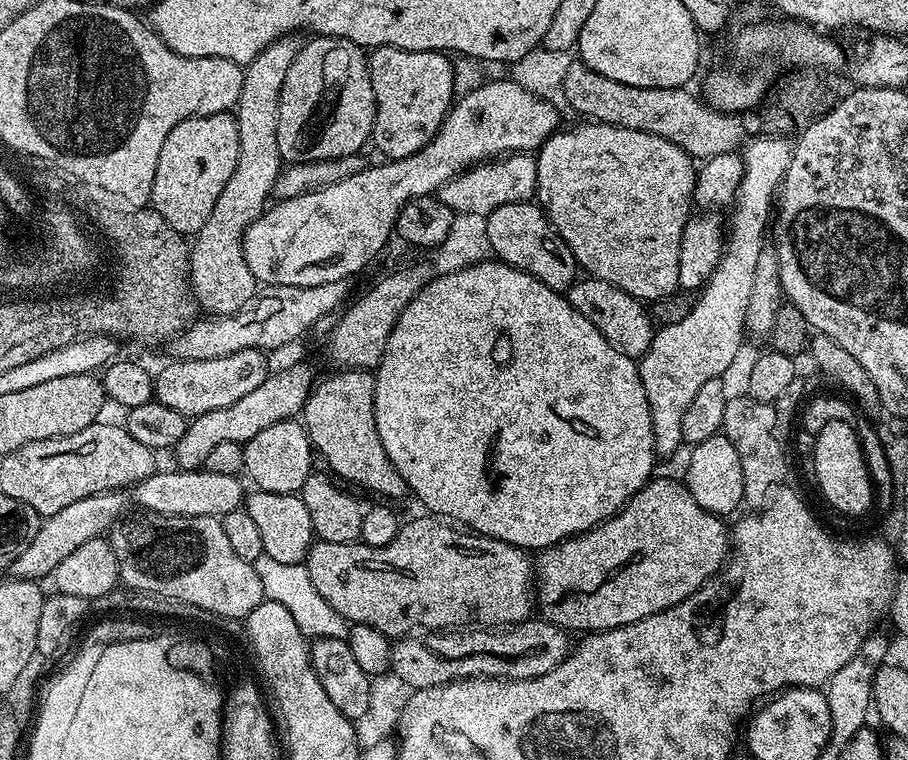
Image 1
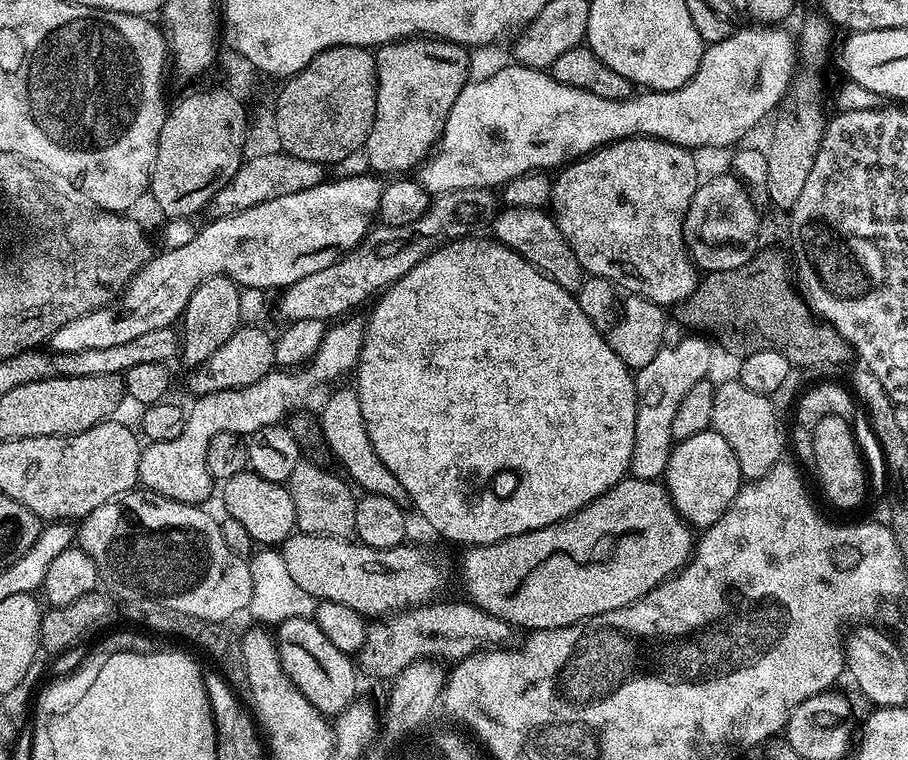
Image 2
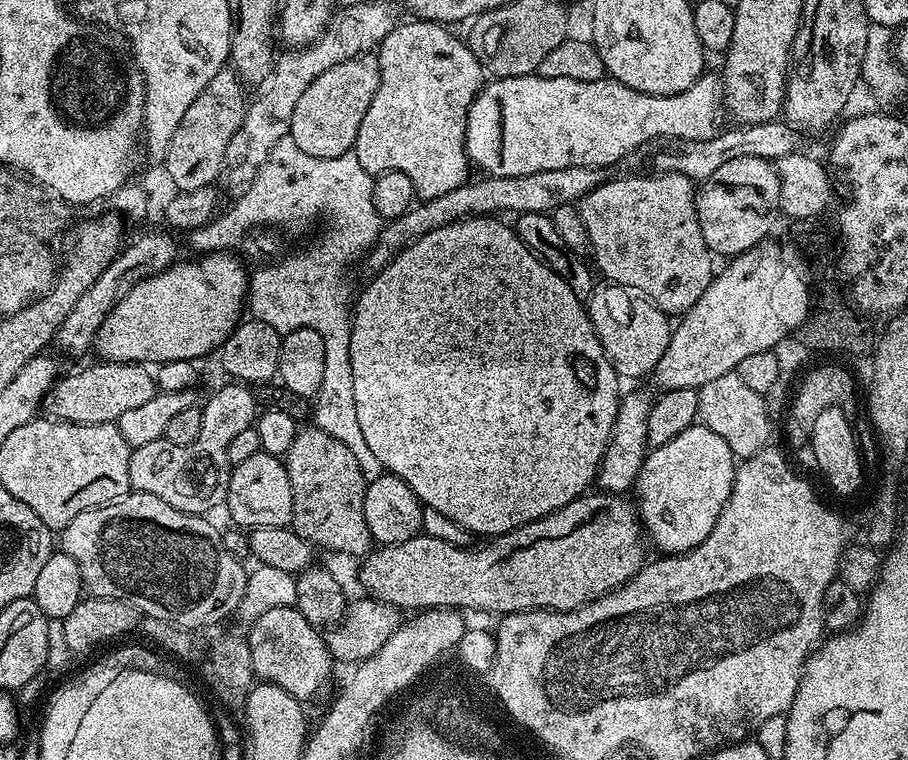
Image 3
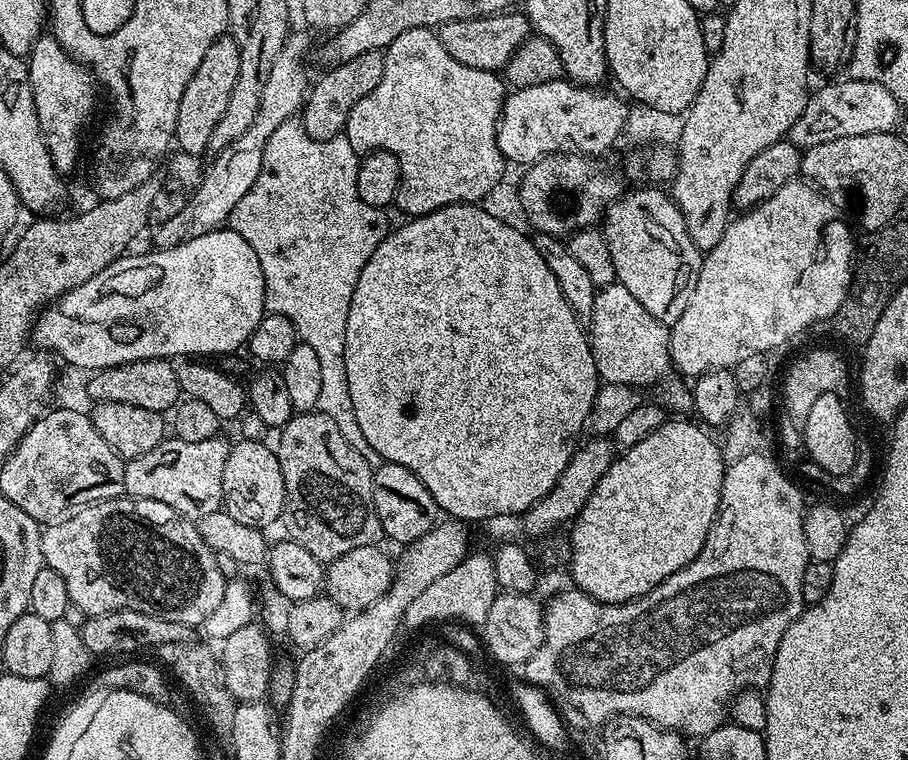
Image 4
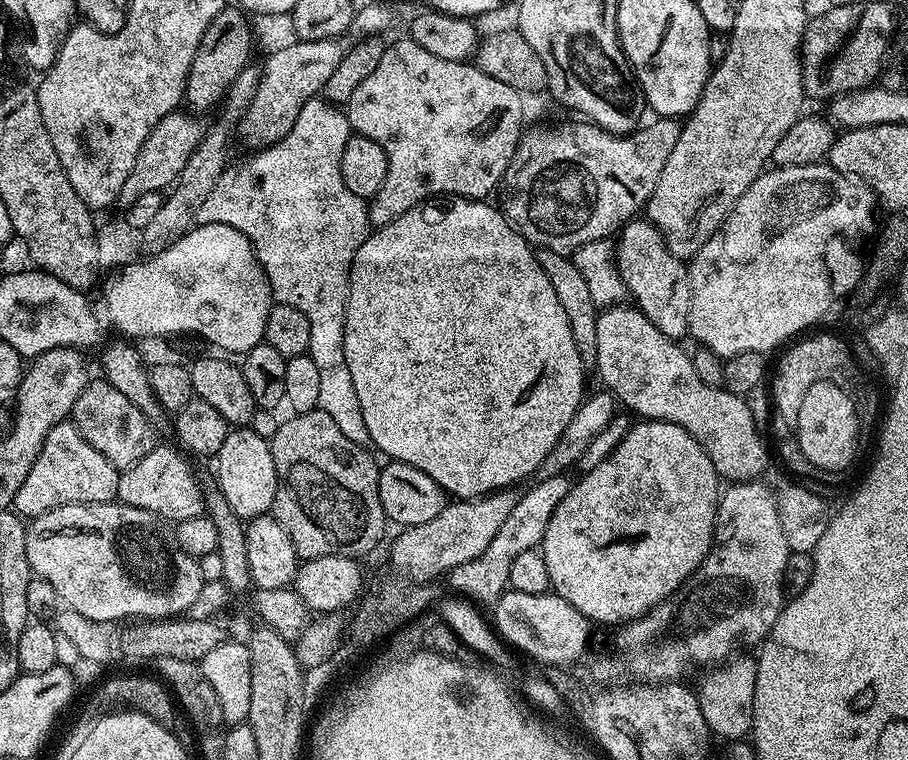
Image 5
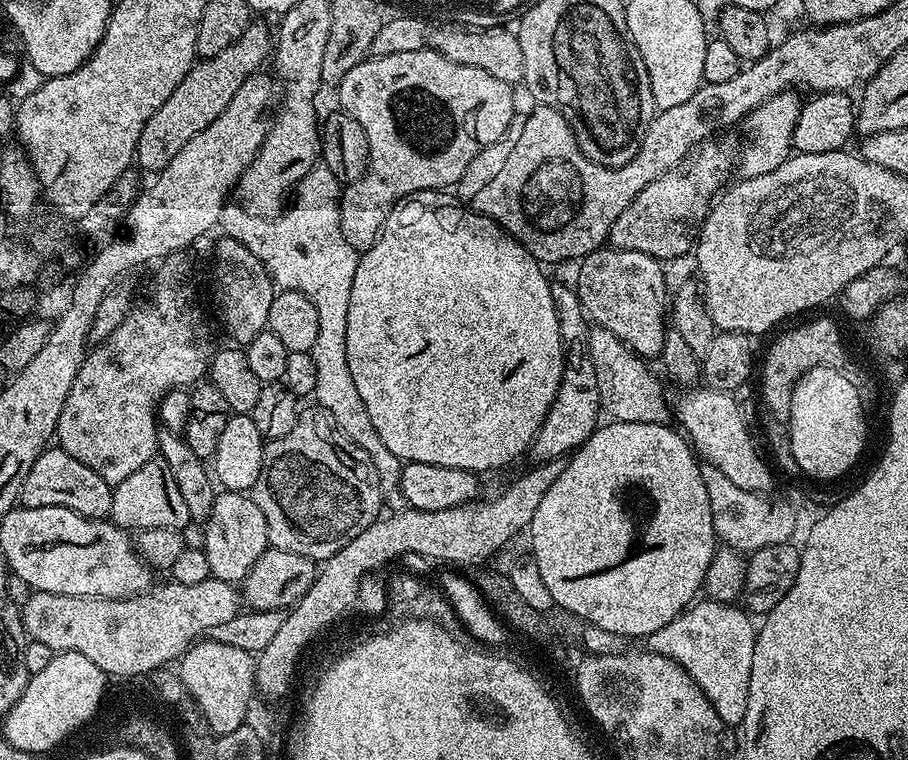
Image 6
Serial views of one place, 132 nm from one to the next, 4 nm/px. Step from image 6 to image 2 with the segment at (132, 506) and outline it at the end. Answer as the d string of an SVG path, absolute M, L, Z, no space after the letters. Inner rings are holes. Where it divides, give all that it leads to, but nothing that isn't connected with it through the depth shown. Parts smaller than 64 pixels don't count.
M341 319L325 331L315 358L308 361L303 370L273 370L250 386L218 390L214 394L195 397L191 401L193 404L188 412L186 426L178 438L170 438L170 442L151 442L141 451L139 483L147 491L156 492L159 496L183 504L203 505L203 500L211 498L214 487L212 475L206 466L206 450L210 447L210 438L219 432L236 432L247 437L262 426L279 424L287 412L302 407L308 392L314 391L319 384L336 380L343 372L351 373L360 360L366 327L363 319L352 319Z

